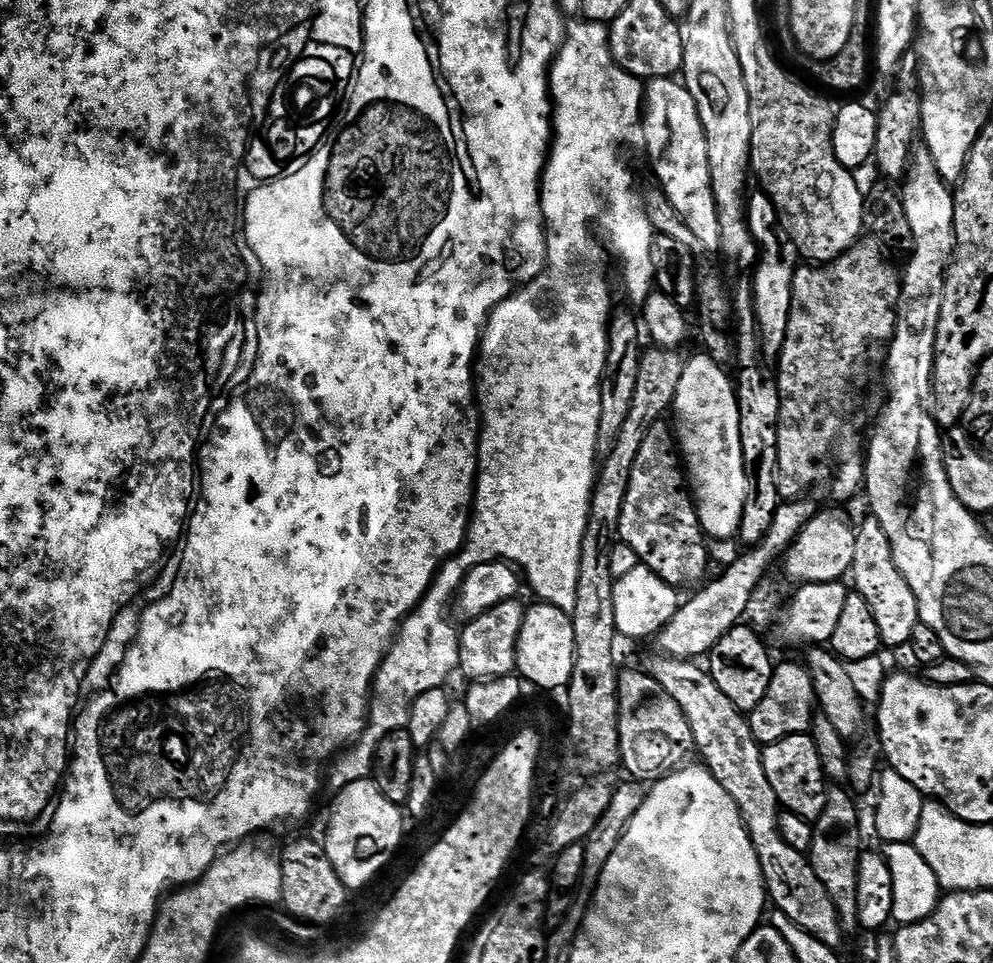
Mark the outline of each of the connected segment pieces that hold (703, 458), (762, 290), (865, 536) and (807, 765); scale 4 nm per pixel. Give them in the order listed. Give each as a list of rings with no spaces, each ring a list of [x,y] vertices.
[[[707,354],[699,355],[687,363],[682,370],[682,382],[678,382],[678,394],[674,405],[674,416],[676,412],[674,435],[705,537],[712,539],[713,536],[716,540],[728,540],[731,536],[733,538],[737,535],[739,524],[742,522],[742,506],[746,506],[746,486],[748,485],[742,454],[736,389],[733,377],[729,373],[727,376],[724,373],[727,371],[721,365],[713,362]]]
[[[762,190],[754,192],[746,200],[748,228],[752,231],[755,247],[757,249],[760,247],[760,261],[756,264],[756,272],[751,273],[754,286],[754,314],[758,314],[758,330],[764,359],[768,362],[776,362],[779,361],[782,346],[786,342],[786,326],[790,322],[790,302],[794,274],[798,267],[798,253],[790,234],[784,229],[780,212],[774,206],[772,199]]]
[[[865,518],[861,524],[859,521],[856,528],[850,584],[870,605],[881,645],[885,649],[911,645],[914,626],[921,624],[918,598],[914,598],[914,590],[910,590],[906,578],[902,578],[902,570],[898,570],[898,565],[894,563],[894,550],[890,550],[890,538],[886,538],[886,530],[882,530],[882,526],[878,526],[874,519]]]
[[[811,735],[787,736],[763,749],[766,778],[778,794],[781,809],[793,812],[803,820],[815,822],[822,814],[828,797],[829,781],[824,778],[822,762],[818,759],[818,750]]]

